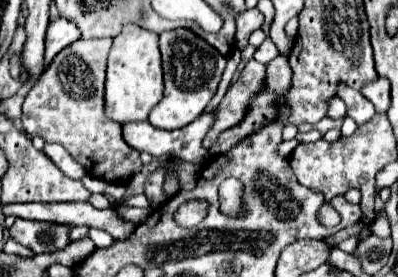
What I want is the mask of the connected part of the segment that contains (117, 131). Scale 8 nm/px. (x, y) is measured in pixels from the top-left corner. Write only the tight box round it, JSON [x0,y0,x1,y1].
[23,38,143,182]

